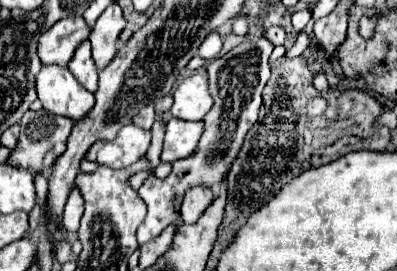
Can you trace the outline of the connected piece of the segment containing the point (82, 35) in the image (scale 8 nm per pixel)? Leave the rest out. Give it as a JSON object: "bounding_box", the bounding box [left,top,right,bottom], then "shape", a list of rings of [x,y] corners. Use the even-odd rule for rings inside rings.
{"bounding_box":[38,16,90,68],"shape":[[[82,16],[58,20],[50,30],[40,36],[38,54],[42,64],[56,64],[66,68],[76,48],[88,40],[90,28]]]}

